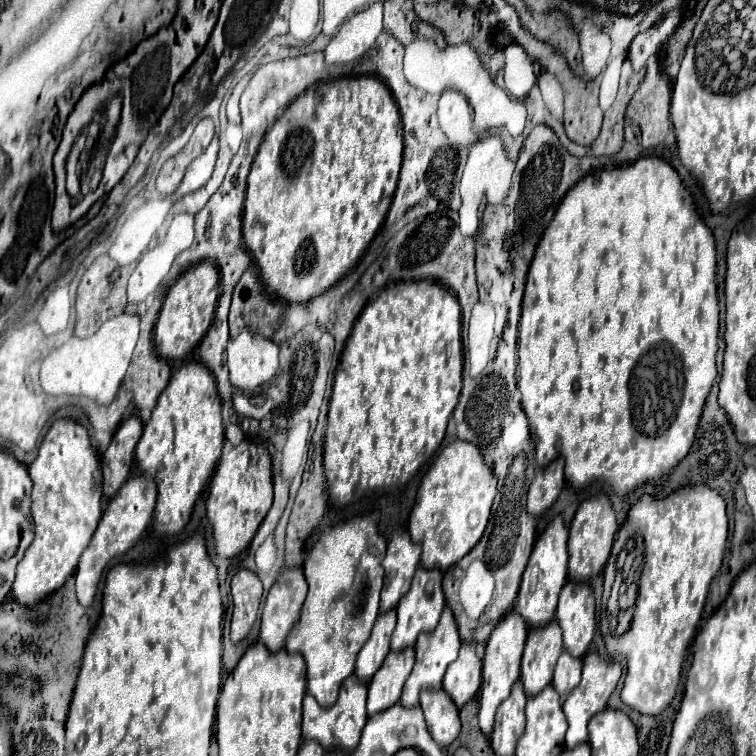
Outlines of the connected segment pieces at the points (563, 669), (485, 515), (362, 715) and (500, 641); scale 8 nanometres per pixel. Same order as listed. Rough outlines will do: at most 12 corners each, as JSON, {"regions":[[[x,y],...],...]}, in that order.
{"regions":[[[562,651],[552,679],[560,697],[580,683],[582,659]],[[474,443],[440,451],[408,521],[424,569],[480,541],[494,469]],[[350,675],[332,707],[304,697],[302,735],[352,751],[368,685]],[[516,611],[496,623],[482,659],[480,729],[520,677],[528,625]]]}

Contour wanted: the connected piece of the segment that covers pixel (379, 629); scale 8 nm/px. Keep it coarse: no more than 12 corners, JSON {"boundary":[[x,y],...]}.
{"boundary":[[396,611],[378,615],[356,659],[356,675],[370,681],[390,651]]}

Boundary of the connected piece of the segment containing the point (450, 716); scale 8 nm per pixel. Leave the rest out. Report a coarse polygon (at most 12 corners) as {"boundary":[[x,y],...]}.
{"boundary":[[444,689],[420,693],[432,739],[448,747],[460,733],[458,707]]}

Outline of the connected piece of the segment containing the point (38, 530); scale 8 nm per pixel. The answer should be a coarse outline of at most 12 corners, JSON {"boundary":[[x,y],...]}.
{"boundary":[[56,419],[28,465],[34,541],[12,593],[74,573],[102,515],[88,429]]}

